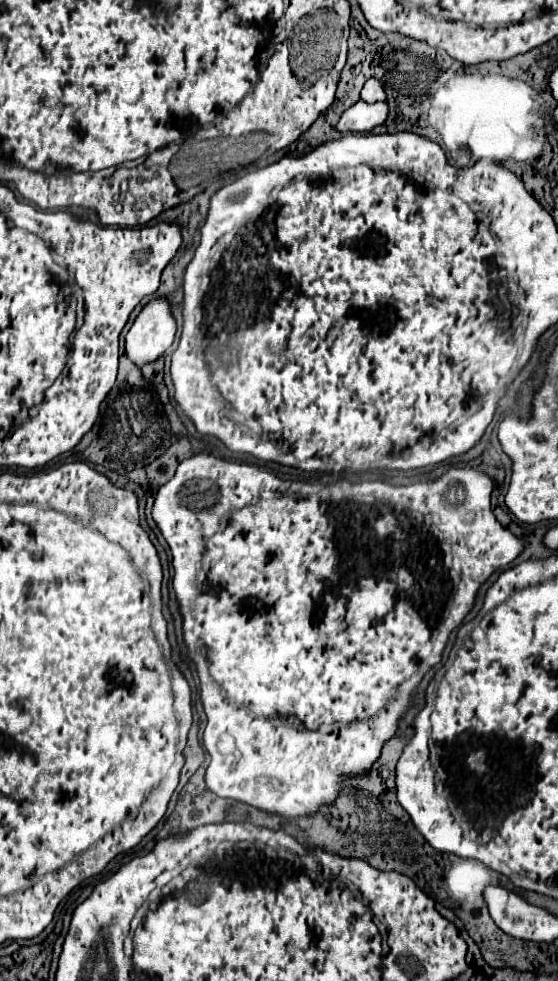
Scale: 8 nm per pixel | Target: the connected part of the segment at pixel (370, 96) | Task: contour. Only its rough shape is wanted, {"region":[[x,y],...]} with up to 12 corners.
{"region":[[377,77],[367,79],[361,99],[367,103],[385,101],[385,91]]}

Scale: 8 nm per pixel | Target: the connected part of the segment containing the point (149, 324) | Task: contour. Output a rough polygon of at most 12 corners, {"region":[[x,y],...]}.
{"region":[[167,299],[149,301],[125,337],[141,369],[175,339]]}

